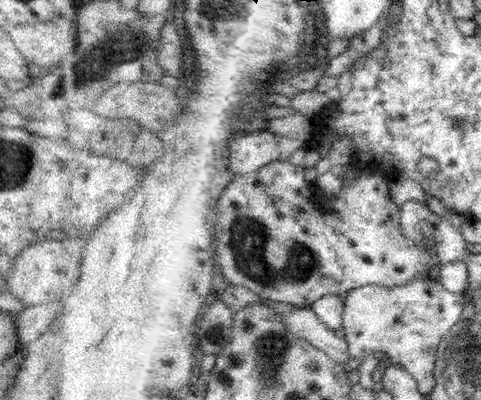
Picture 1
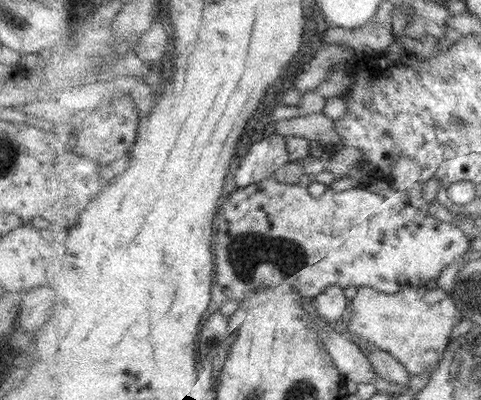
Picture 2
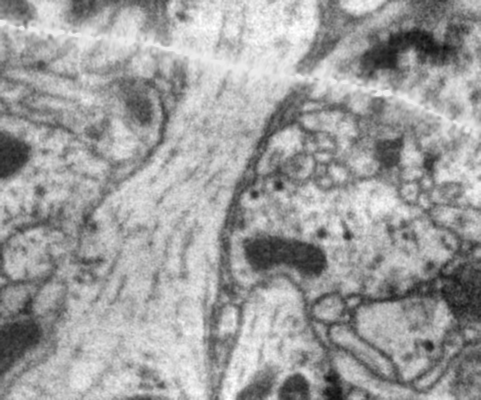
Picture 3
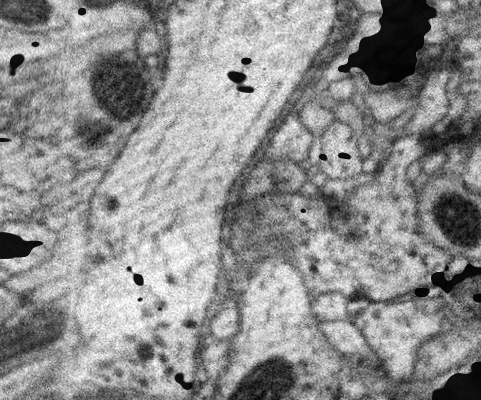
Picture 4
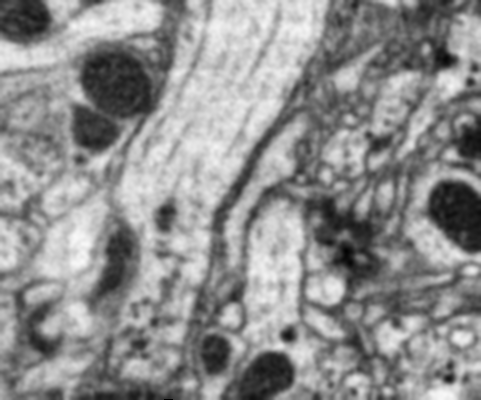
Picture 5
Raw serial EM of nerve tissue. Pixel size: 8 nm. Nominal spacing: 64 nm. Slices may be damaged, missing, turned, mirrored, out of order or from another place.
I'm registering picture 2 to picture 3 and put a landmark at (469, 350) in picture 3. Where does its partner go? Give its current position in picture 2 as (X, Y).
(469, 342)

